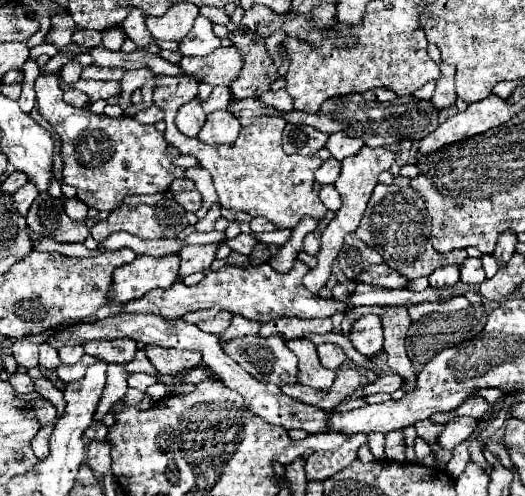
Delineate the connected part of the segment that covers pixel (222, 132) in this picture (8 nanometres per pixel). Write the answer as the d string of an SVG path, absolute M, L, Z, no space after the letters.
M217 111L207 115L207 121L199 131L199 139L209 145L229 145L237 139L239 131L241 125L235 115L231 115L229 111Z

